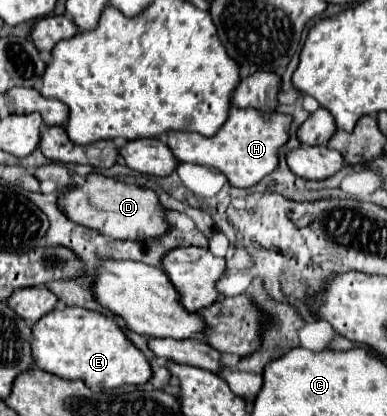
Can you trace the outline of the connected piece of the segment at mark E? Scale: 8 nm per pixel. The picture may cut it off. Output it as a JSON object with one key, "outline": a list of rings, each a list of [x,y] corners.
{"outline":[[[62,307],[46,313],[32,327],[30,347],[36,367],[62,379],[80,379],[98,393],[120,385],[146,383],[152,375],[142,351],[126,339],[112,317],[82,307]]]}

